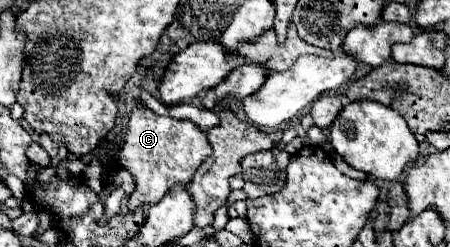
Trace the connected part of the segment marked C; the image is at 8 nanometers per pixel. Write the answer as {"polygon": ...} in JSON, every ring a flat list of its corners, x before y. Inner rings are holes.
{"polygon":[[138,105,128,123,126,143,120,149,118,163,134,177,134,193,130,195,128,209,134,213,142,205,158,203,174,185,186,187,202,161,210,157,212,145,206,135,190,121,160,117,150,109]]}

